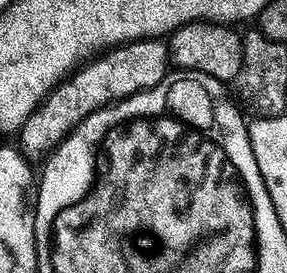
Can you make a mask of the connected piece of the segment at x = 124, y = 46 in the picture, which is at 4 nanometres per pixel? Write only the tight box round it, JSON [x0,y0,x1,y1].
[17,38,171,157]

